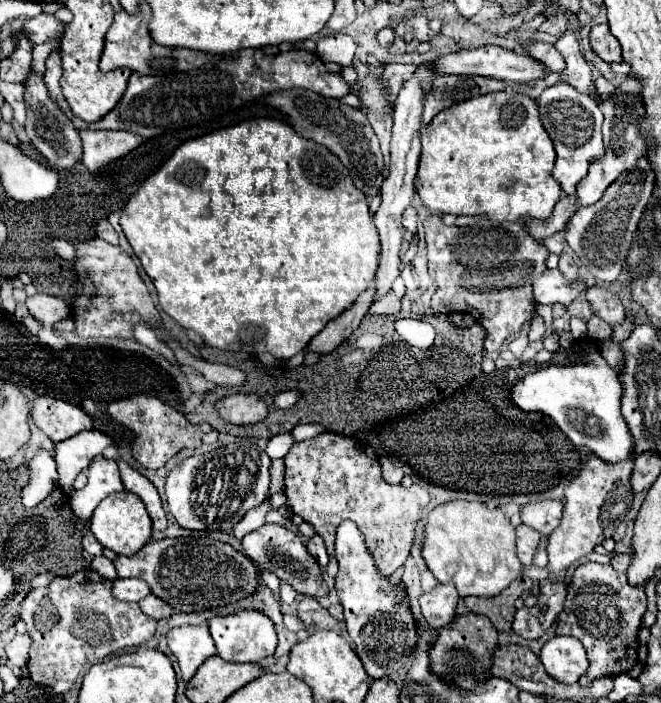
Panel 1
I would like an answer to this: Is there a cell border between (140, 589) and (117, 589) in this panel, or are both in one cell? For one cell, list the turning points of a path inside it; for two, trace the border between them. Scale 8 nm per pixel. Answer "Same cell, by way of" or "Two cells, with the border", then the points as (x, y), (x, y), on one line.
Same cell, by way of (121, 586)

